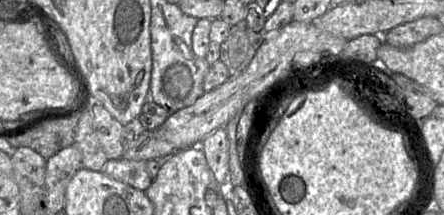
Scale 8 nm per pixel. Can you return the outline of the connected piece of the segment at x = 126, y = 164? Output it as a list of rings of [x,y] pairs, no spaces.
[[[123,157],[111,159],[106,162],[102,172],[141,191],[145,191],[152,183],[146,161],[143,160],[128,160]]]

